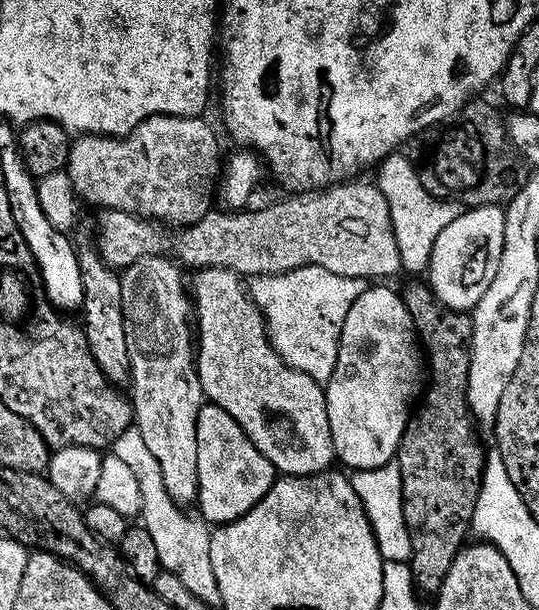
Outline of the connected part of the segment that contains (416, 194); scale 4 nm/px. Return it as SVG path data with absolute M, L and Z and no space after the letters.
M394 151L383 159L383 162L378 166L377 172L379 171L379 173L375 177L375 183L382 191L390 209L391 226L397 241L397 247L399 247L402 268L406 272L422 274L426 270L436 238L440 236L442 229L445 229L450 222L455 221L462 214L463 207L456 200L442 199L427 191L412 158L408 154L407 156L403 155L403 153Z

